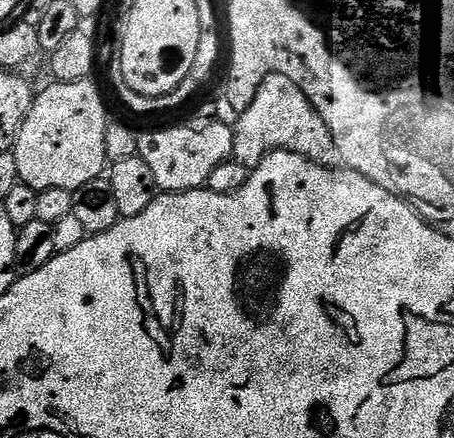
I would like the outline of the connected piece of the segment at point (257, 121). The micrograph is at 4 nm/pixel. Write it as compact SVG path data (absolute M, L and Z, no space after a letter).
M273 73L268 75L256 91L252 103L240 114L237 114L233 122L234 130L234 156L233 160L251 167L259 165L269 153L275 153L277 149L287 149L289 153L298 153L317 165L334 167L339 164L336 141L332 139L332 133L328 131L328 125L324 119L312 107L312 103L288 79L288 75Z

